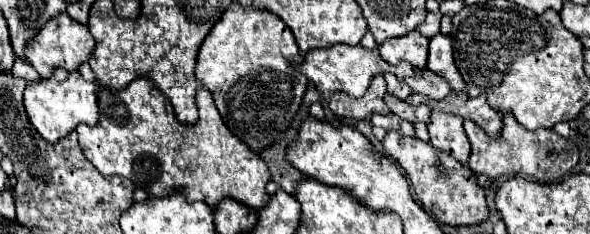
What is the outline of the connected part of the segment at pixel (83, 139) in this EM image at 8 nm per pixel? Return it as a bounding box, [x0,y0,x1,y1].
[77,77,271,211]

